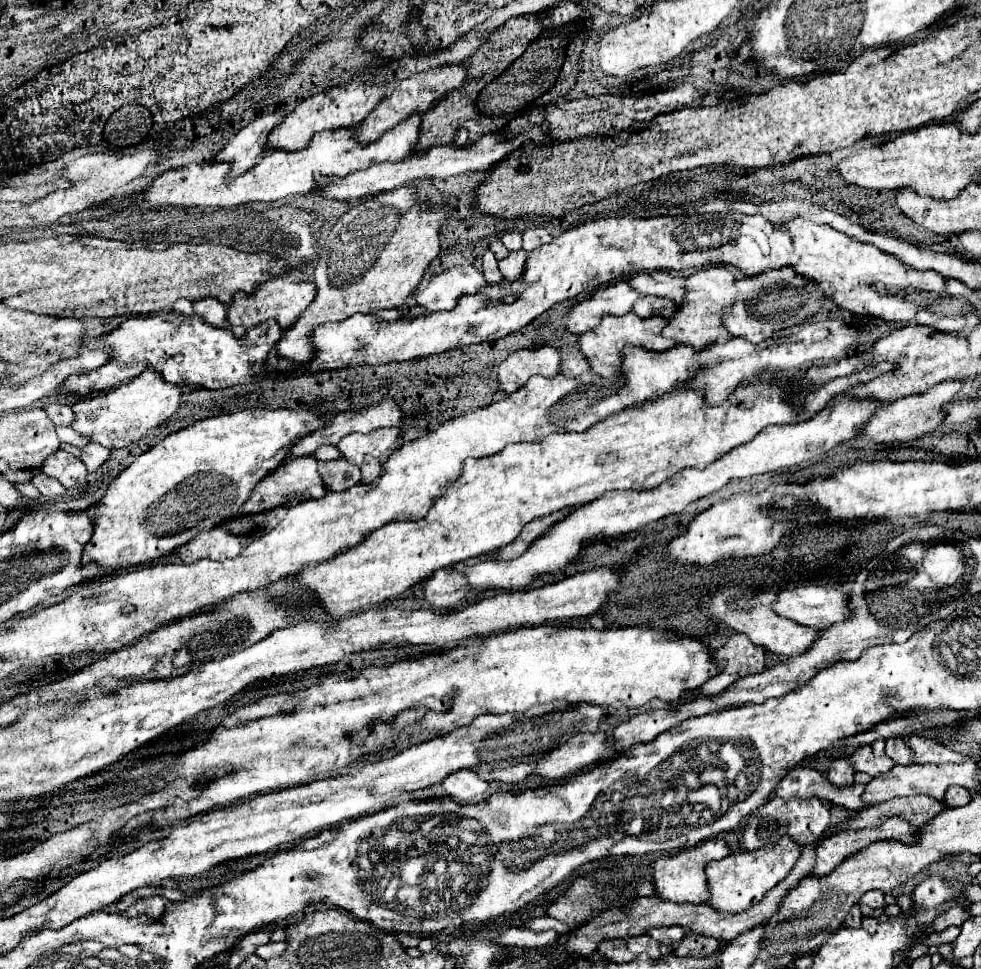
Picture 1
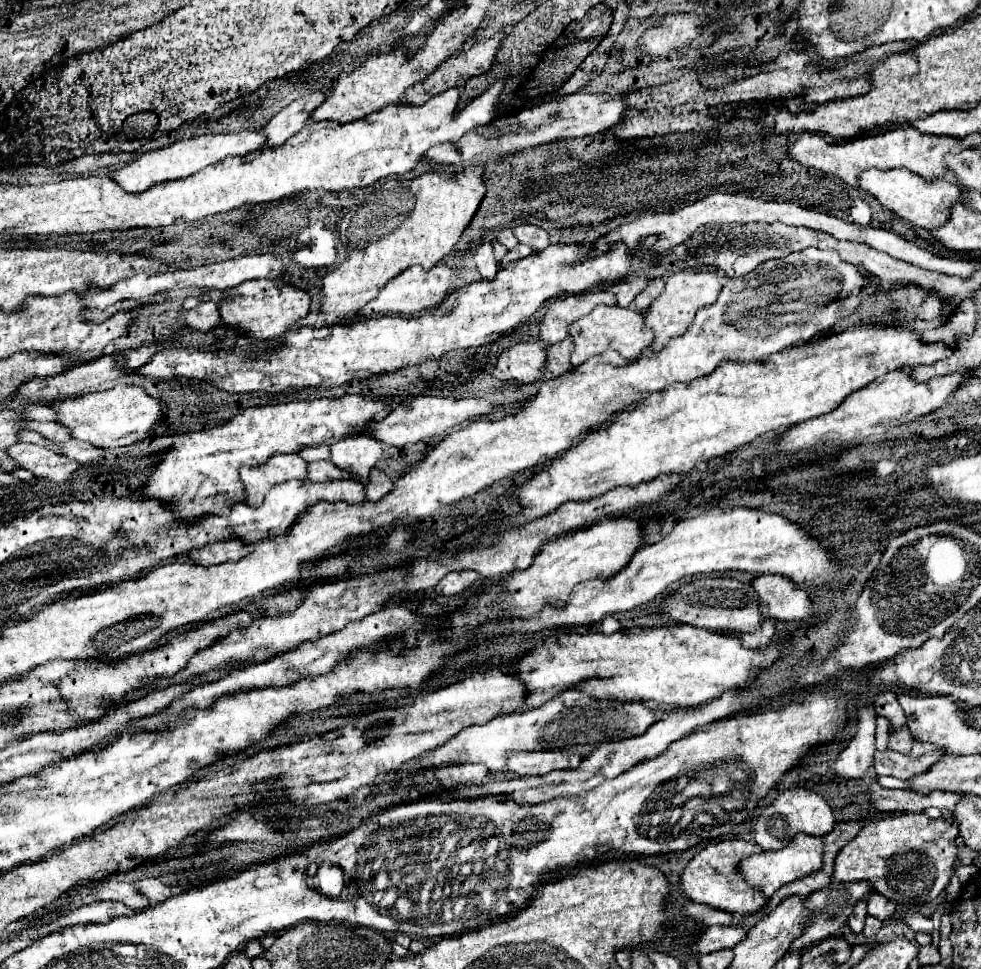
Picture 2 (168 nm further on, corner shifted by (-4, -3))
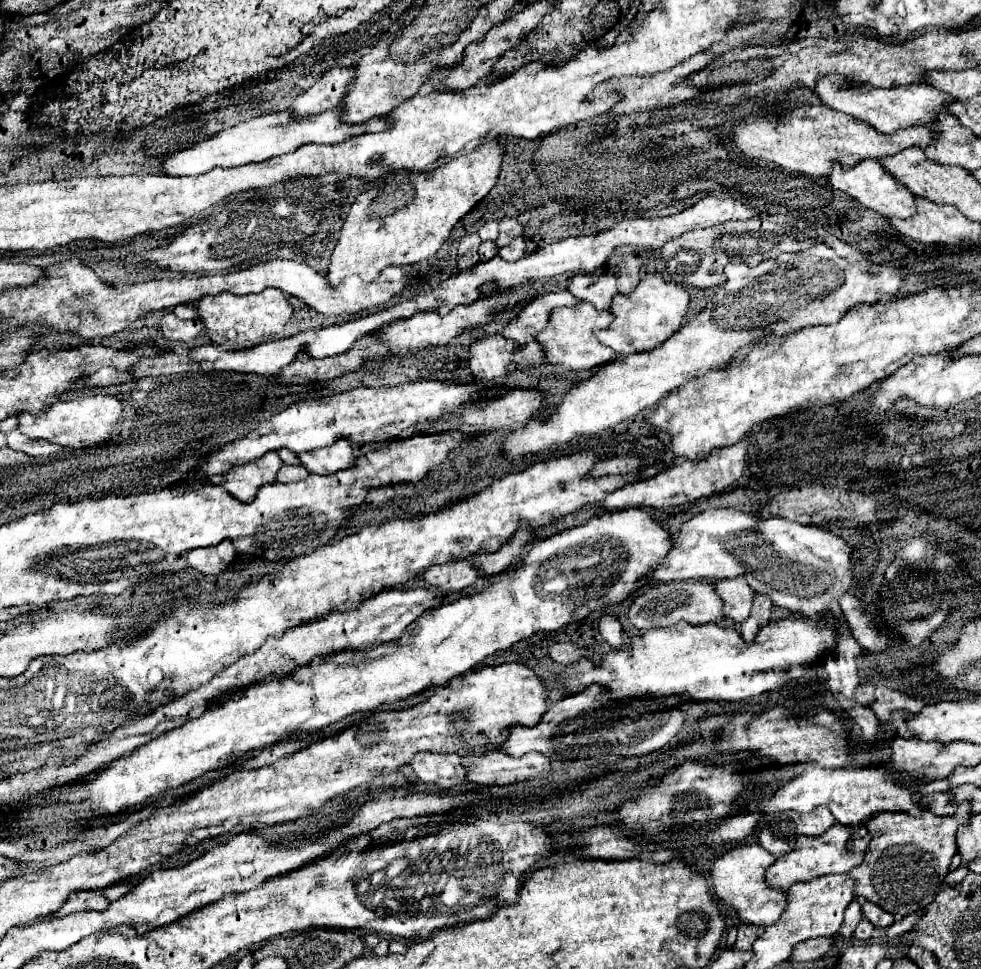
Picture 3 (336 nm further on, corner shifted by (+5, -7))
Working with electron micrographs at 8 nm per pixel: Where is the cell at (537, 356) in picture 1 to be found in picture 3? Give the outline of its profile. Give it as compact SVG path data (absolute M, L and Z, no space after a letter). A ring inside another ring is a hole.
M501 334L477 338L469 346L469 368L473 370L475 380L491 382L505 376L513 350L513 340L507 340Z

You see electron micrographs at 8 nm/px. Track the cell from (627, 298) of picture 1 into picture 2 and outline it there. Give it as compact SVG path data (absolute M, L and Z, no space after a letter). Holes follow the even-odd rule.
M596 290L596 292L584 292L578 296L566 296L558 298L548 306L546 316L540 322L540 338L548 344L560 342L568 336L570 324L590 314L598 304L616 306L616 296L610 290Z

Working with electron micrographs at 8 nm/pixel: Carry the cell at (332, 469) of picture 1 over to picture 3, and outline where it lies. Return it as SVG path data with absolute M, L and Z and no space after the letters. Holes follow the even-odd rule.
M283 464L281 468L279 468L279 472L277 472L277 482L280 483L295 483L297 480L303 480L305 476L309 476L307 472L305 472L305 468L299 465L288 465Z

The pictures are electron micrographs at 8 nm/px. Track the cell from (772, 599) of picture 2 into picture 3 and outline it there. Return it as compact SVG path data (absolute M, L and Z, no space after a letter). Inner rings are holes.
M745 576L725 578L713 582L715 592L723 600L723 614L733 622L743 622L749 616L753 604L753 590L749 588Z

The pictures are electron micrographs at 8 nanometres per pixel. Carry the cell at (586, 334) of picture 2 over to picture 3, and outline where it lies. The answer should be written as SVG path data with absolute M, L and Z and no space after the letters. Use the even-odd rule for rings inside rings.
M579 300L579 304L571 308L555 308L547 326L535 336L535 340L541 344L545 360L549 364L561 364L569 370L591 370L597 366L607 364L615 358L615 352L607 346L603 346L597 336L593 334L595 328L607 328L611 324L613 316L609 316L607 310L595 310L593 304Z

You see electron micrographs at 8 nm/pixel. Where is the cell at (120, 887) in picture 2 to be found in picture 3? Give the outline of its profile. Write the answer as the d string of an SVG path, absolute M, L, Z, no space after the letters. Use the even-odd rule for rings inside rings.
M87 890L87 892L75 892L65 900L65 904L53 912L51 916L67 916L77 910L105 910L109 906L109 900L101 894L101 890Z

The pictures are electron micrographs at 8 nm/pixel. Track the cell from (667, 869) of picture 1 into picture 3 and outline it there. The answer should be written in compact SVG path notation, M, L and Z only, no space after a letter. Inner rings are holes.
M743 844L737 848L731 848L727 854L717 858L711 864L711 880L713 890L717 898L721 898L725 904L733 906L737 916L755 926L771 926L779 920L787 906L787 894L773 890L765 882L765 870L775 862L775 856L771 856L763 846L759 844Z

